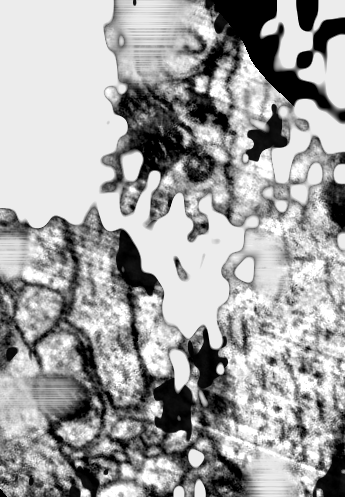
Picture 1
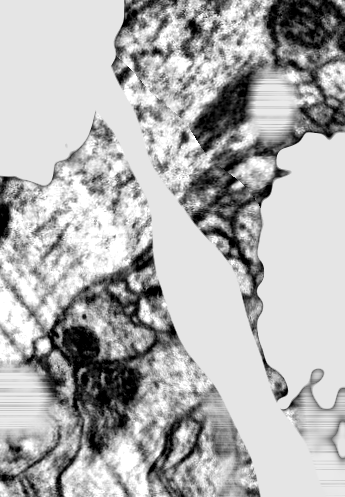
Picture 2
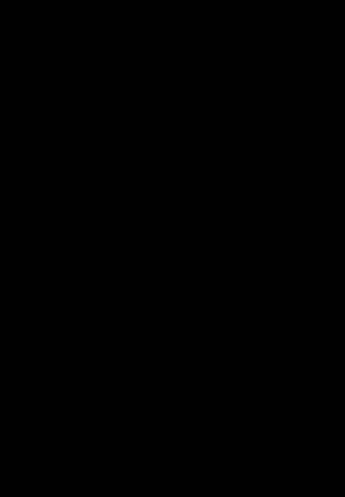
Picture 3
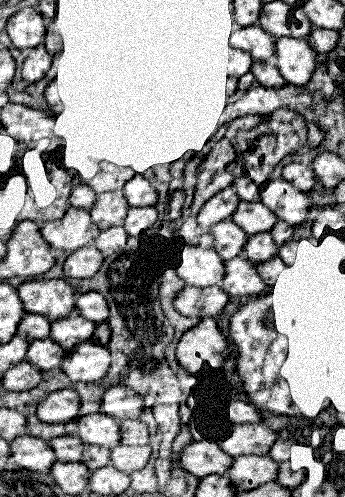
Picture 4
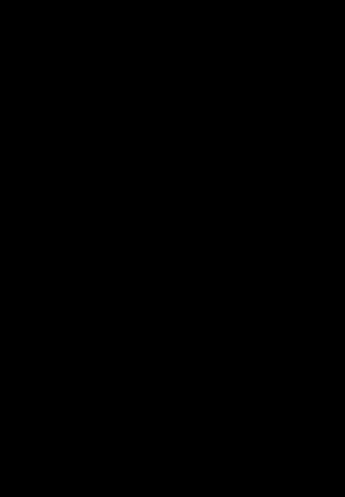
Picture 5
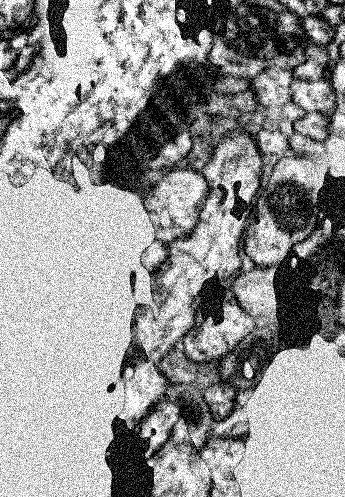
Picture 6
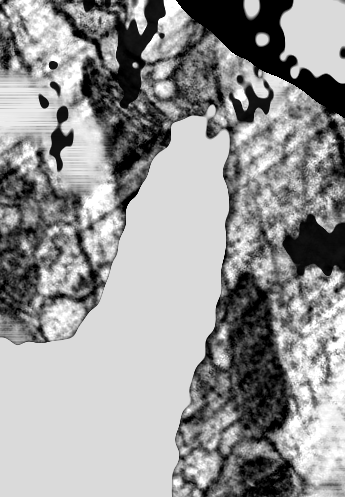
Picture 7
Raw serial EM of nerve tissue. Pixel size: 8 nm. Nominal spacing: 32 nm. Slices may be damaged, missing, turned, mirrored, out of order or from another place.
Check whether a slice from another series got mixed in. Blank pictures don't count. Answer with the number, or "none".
4

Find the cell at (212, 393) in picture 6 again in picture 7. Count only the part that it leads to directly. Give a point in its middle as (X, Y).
(5, 220)

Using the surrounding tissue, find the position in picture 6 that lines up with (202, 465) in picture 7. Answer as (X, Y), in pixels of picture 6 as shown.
(274, 89)

